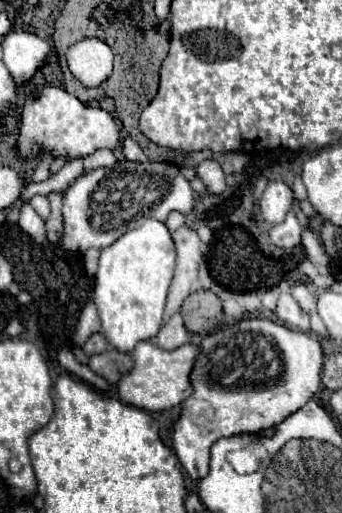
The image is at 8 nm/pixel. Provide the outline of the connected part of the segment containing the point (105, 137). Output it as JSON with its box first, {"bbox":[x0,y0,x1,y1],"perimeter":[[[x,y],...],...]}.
{"bbox":[20,86,120,160],"perimeter":[[[44,86],[40,88],[38,92],[38,98],[30,98],[28,104],[26,104],[26,110],[22,114],[22,126],[20,126],[20,154],[26,156],[28,152],[32,152],[32,148],[36,150],[44,150],[44,152],[50,152],[54,156],[66,156],[68,160],[74,160],[74,158],[82,158],[82,156],[88,156],[92,152],[96,152],[98,148],[116,148],[120,144],[120,130],[114,122],[114,118],[106,112],[106,110],[100,110],[100,108],[90,108],[90,106],[84,106],[76,96],[68,94],[66,90],[62,88],[54,88],[54,86]]]}

